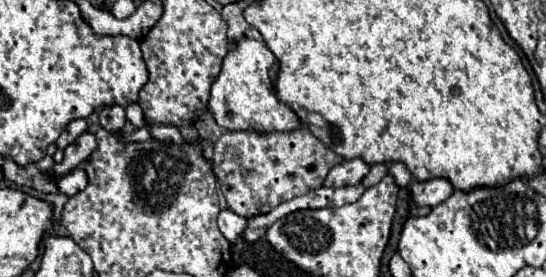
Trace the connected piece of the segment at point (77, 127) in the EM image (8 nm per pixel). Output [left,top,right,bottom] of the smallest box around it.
[56,119,87,149]

